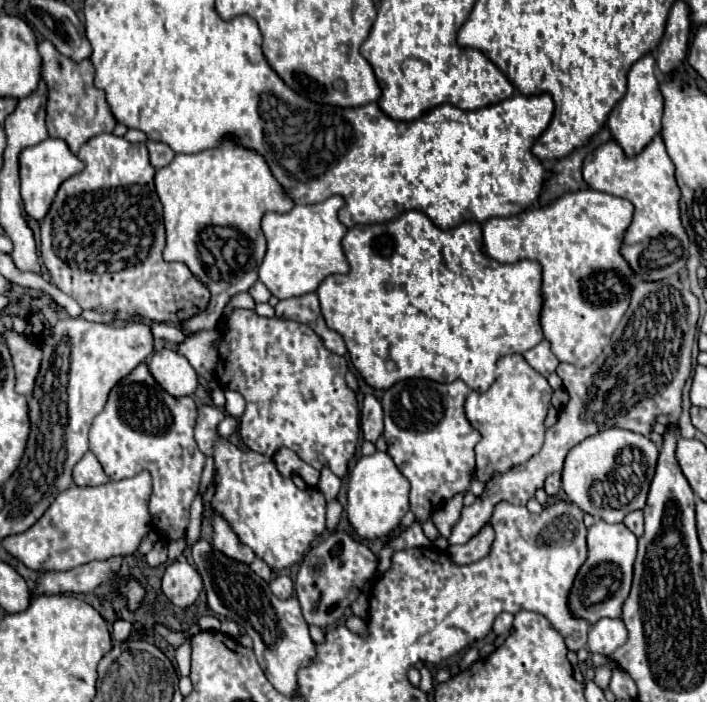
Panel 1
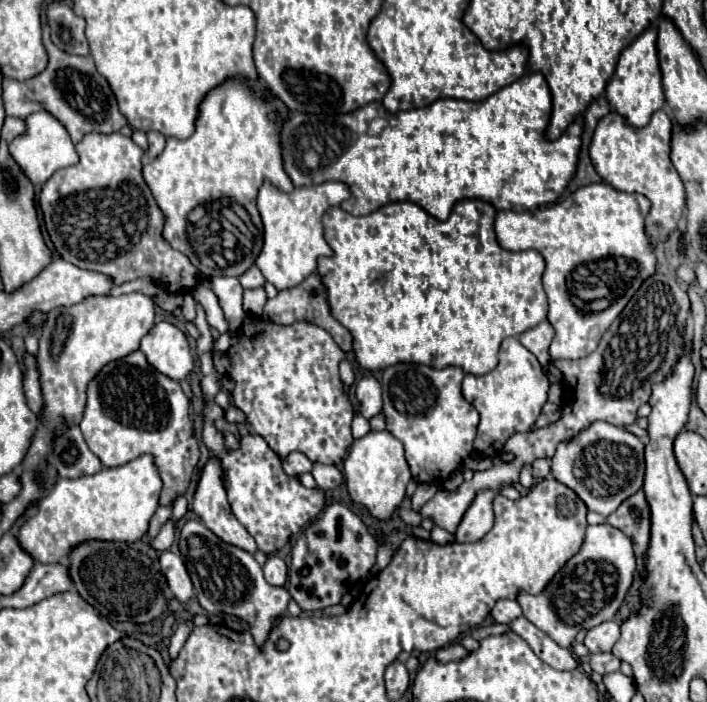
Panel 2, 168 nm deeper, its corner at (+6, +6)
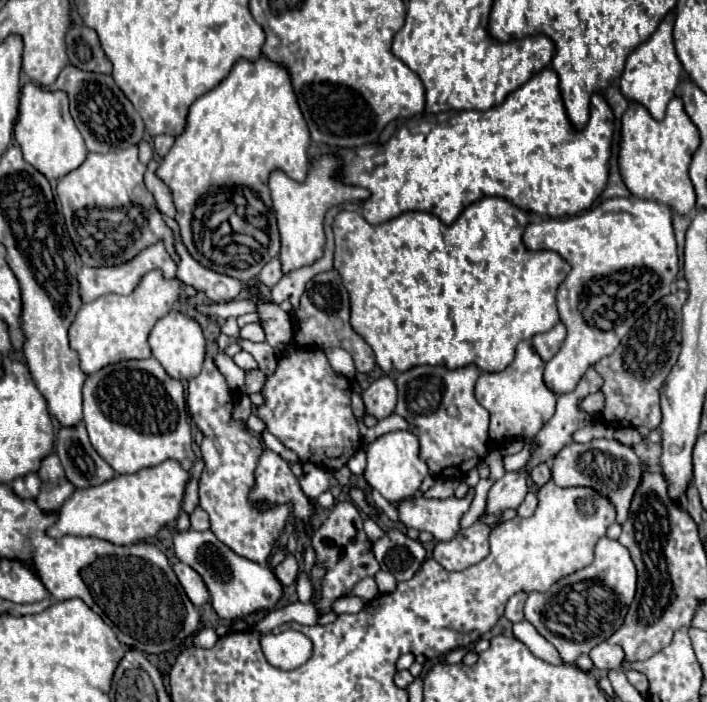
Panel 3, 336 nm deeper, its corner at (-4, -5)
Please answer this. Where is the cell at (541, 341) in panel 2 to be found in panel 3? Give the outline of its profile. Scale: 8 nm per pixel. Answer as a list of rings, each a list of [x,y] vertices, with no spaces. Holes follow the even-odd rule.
[[[558,322],[552,330],[536,334],[536,336],[532,338],[532,344],[534,344],[536,352],[540,354],[540,358],[542,358],[544,362],[548,362],[548,360],[560,350],[564,338],[566,338],[566,326],[564,326],[562,322]]]

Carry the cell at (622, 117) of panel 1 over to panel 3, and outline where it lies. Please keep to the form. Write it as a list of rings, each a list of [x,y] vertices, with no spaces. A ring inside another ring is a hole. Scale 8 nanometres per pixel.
[[[668,12],[658,26],[658,30],[642,42],[628,58],[626,58],[626,68],[620,78],[620,90],[628,100],[640,102],[646,106],[646,110],[656,118],[662,120],[666,114],[668,102],[674,98],[678,90],[678,82],[682,78],[682,64],[676,56],[674,50],[674,40],[672,40],[672,26],[674,26],[674,12]]]

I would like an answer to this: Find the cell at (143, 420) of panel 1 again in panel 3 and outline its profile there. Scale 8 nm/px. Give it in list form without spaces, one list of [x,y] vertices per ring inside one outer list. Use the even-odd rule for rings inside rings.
[[[154,356],[146,360],[124,360],[118,364],[108,364],[88,376],[84,382],[84,426],[94,450],[118,474],[132,474],[142,468],[158,466],[164,460],[178,460],[186,470],[192,468],[192,430],[186,414],[184,386],[180,380],[168,376]]]

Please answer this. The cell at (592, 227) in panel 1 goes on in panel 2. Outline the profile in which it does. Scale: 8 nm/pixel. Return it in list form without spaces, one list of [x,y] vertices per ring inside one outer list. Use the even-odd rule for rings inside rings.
[[[592,183],[574,191],[564,201],[554,205],[514,213],[514,211],[498,211],[494,229],[500,247],[506,251],[538,251],[546,261],[544,271],[544,289],[548,295],[548,321],[554,327],[556,335],[550,345],[552,359],[580,359],[590,355],[612,321],[620,315],[626,303],[632,299],[636,289],[648,279],[656,269],[654,249],[648,245],[648,237],[644,233],[644,217],[650,209],[650,201],[638,193],[622,193],[608,183]]]

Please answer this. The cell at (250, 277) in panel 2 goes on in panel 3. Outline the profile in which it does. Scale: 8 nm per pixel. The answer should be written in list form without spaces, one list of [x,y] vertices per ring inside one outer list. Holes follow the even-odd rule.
[[[276,256],[276,258],[272,258],[272,260],[262,268],[262,272],[260,272],[260,276],[258,276],[258,282],[264,284],[264,286],[274,286],[282,276],[284,276],[284,272],[282,272],[282,262],[280,262],[280,258]]]

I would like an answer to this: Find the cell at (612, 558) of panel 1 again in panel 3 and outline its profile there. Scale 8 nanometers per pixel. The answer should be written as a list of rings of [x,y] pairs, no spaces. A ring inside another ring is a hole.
[[[600,538],[590,566],[558,580],[548,592],[530,592],[524,606],[524,618],[558,650],[562,662],[574,664],[578,656],[588,654],[594,646],[606,642],[622,626],[634,592],[636,568],[630,554],[620,542]]]

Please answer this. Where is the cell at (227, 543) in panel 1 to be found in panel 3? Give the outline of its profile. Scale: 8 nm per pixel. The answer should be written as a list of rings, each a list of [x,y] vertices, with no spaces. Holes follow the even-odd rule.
[[[206,356],[202,372],[188,380],[186,394],[190,418],[204,434],[204,440],[200,444],[204,460],[204,470],[200,476],[200,508],[206,510],[210,516],[210,530],[238,556],[244,556],[258,564],[266,564],[274,544],[280,540],[286,528],[286,522],[292,514],[292,504],[264,504],[260,508],[260,504],[248,498],[254,488],[254,470],[264,450],[260,436],[250,434],[244,422],[232,416],[236,396],[228,388],[226,378],[216,368],[212,356]]]

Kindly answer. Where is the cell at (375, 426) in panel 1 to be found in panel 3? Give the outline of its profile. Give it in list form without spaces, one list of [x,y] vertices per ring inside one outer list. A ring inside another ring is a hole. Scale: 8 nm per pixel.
[[[382,376],[378,380],[374,380],[364,392],[362,392],[364,404],[366,404],[366,412],[376,416],[378,420],[390,416],[396,408],[396,382],[390,376]]]

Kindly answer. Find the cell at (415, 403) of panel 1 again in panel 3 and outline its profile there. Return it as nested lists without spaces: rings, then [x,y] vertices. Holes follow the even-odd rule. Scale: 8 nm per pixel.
[[[466,364],[454,370],[446,366],[414,366],[396,378],[396,414],[412,424],[412,432],[420,440],[420,456],[434,474],[444,474],[448,478],[464,476],[488,454],[490,414],[474,398],[478,376],[480,368],[476,364]]]

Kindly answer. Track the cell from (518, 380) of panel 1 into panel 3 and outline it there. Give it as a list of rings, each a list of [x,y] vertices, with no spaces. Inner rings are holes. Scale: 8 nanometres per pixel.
[[[522,340],[516,348],[516,358],[514,362],[502,370],[502,372],[482,372],[478,382],[476,382],[476,400],[490,412],[490,440],[494,444],[502,444],[506,440],[512,438],[530,438],[534,436],[534,432],[538,432],[546,420],[550,420],[550,416],[554,414],[554,404],[556,404],[556,396],[546,388],[544,380],[544,360],[538,356],[538,352],[532,348],[530,340]]]

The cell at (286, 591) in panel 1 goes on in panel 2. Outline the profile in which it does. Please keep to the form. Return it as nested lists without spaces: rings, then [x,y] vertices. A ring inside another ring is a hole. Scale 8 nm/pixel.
[[[274,555],[274,557],[270,557],[266,561],[266,565],[264,565],[264,579],[270,585],[278,585],[278,587],[282,587],[286,583],[288,569],[286,569],[286,563],[278,555]]]

